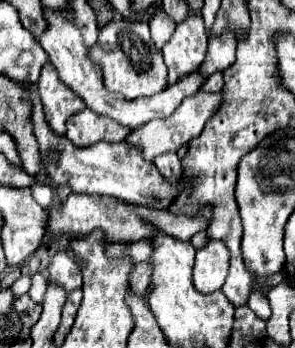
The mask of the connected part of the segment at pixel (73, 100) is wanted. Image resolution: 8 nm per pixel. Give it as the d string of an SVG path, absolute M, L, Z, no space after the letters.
M51 62L43 66L37 86L45 112L45 122L57 136L65 136L65 122L69 116L85 110L83 100L75 96L63 82L59 82Z

